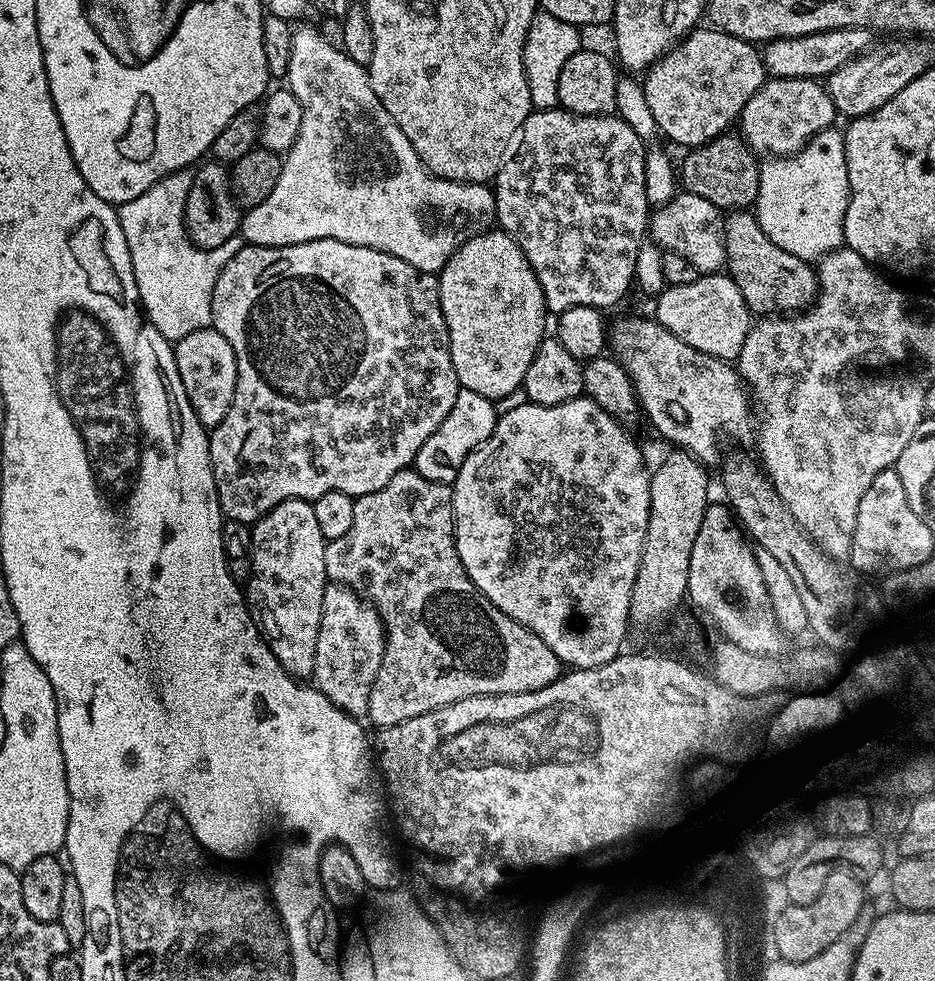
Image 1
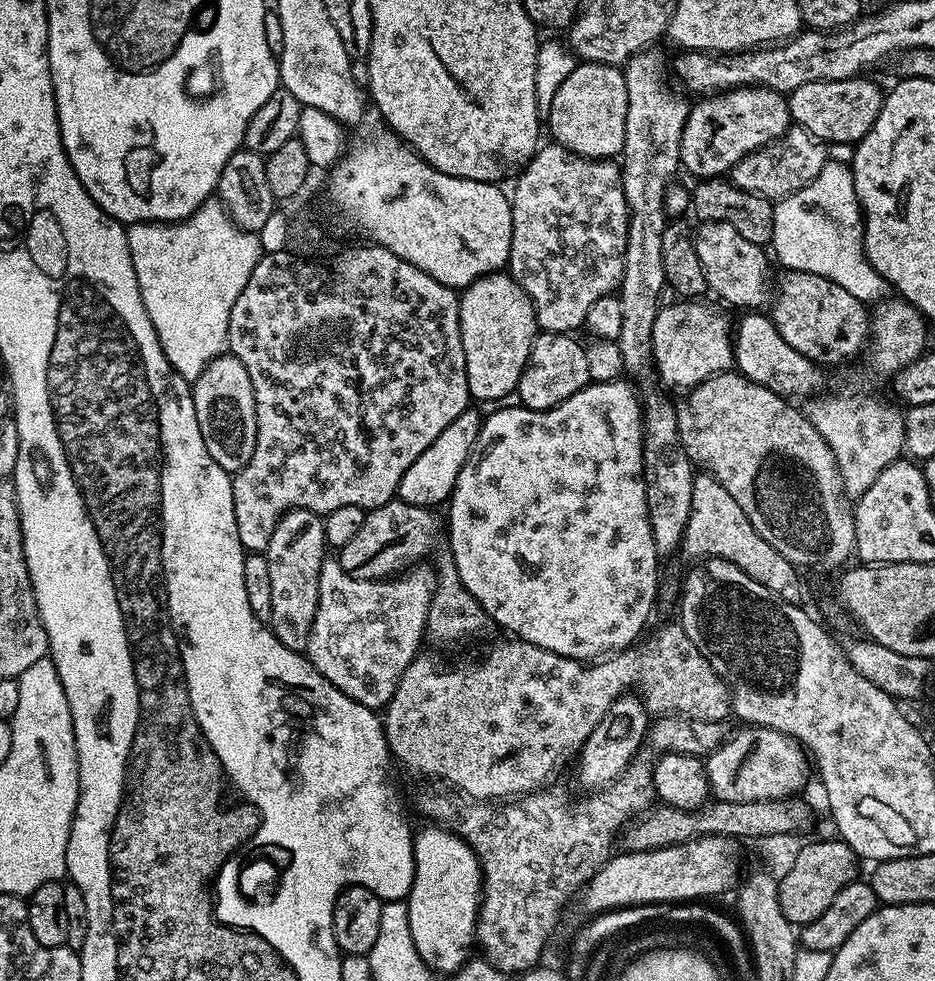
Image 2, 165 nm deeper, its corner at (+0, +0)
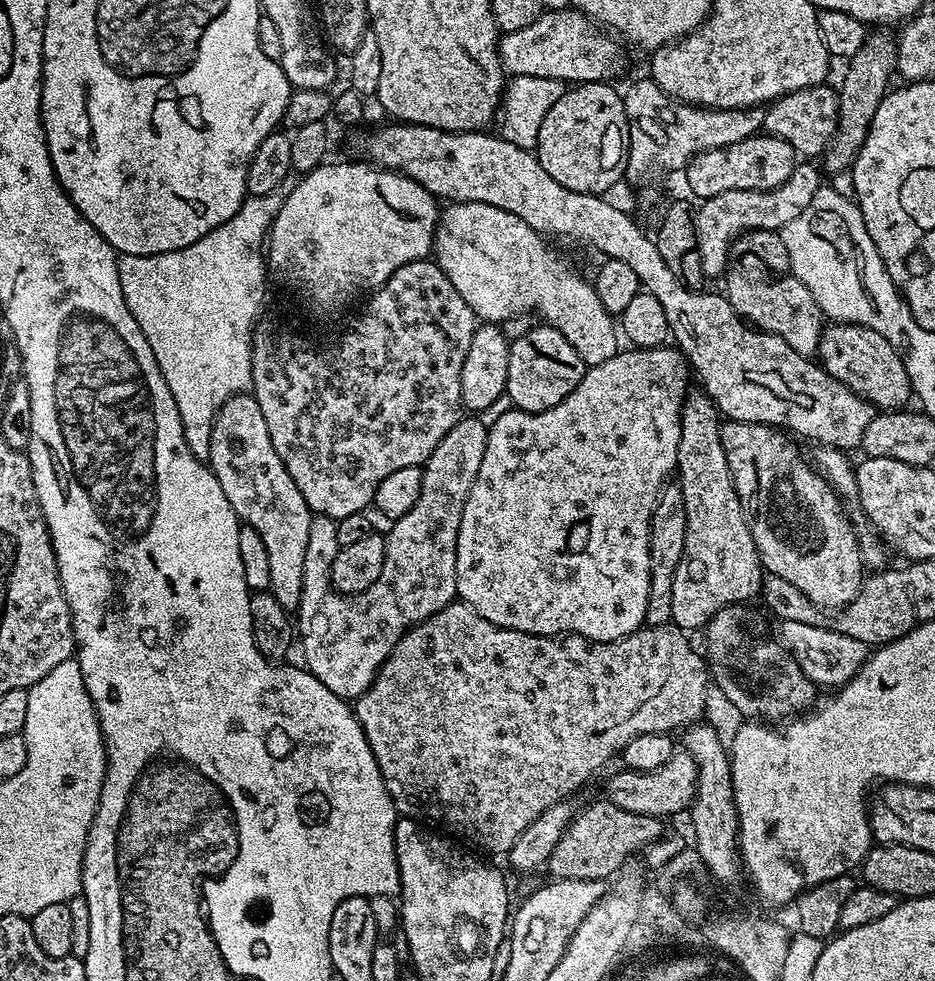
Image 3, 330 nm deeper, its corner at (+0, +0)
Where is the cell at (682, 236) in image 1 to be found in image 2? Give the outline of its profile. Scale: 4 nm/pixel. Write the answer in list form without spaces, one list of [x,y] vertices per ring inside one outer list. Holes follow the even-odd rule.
[[[704,222],[699,227],[700,229],[695,229],[694,239],[698,250],[698,262],[702,262],[702,270],[706,270],[709,289],[713,293],[716,291],[726,303],[733,304],[736,308],[744,308],[740,310],[763,309],[770,300],[769,253],[759,244],[746,242],[746,238],[742,238],[742,234],[738,234],[738,230],[734,230],[734,226],[726,222]]]

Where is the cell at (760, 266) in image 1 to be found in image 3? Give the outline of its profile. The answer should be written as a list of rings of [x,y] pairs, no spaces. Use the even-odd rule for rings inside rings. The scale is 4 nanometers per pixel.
[[[832,322],[820,333],[820,347],[818,349],[818,360],[822,367],[829,372],[838,382],[842,382],[854,394],[858,394],[863,400],[867,400],[876,410],[900,410],[909,399],[913,399],[912,383],[906,374],[904,359],[878,334],[878,330],[870,330],[861,324],[842,324]]]

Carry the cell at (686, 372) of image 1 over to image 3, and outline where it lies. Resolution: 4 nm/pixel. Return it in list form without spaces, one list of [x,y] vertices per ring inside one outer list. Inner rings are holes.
[[[728,420],[721,423],[720,437],[765,573],[786,578],[786,582],[798,586],[798,590],[802,590],[810,602],[820,608],[845,608],[859,594],[860,586],[866,579],[866,569],[860,556],[860,536],[852,529],[852,524],[844,513],[845,505],[836,491],[809,461],[807,464],[800,457],[800,448],[795,444],[797,441],[787,431],[772,428],[768,424]]]

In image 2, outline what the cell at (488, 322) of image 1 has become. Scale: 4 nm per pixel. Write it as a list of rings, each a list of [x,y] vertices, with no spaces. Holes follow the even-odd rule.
[[[507,271],[491,272],[489,276],[479,276],[479,278],[467,288],[459,293],[460,298],[460,333],[462,334],[462,350],[466,354],[466,382],[468,383],[468,395],[473,401],[479,402],[484,399],[501,398],[504,394],[510,394],[516,391],[518,382],[522,378],[522,370],[528,361],[528,355],[532,349],[534,338],[538,335],[536,327],[536,315],[534,314],[534,306],[532,299],[526,294],[526,290],[522,290],[520,283]]]

